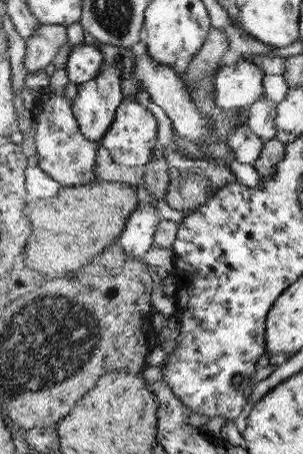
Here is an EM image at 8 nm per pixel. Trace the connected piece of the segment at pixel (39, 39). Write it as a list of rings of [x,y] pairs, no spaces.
[[[43,24],[43,27],[39,27],[39,31],[27,41],[24,64],[29,73],[45,70],[53,63],[59,49],[70,43],[68,26]]]

